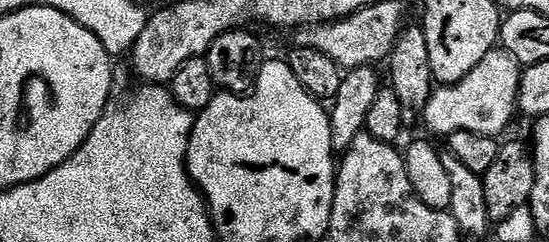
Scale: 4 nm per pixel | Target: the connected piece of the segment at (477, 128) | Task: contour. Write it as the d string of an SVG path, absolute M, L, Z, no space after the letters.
M501 49L489 51L458 83L439 86L428 101L424 122L434 135L448 137L452 133L467 131L481 135L501 136L501 131L513 121L518 106L518 90L522 80L523 68L508 52Z

